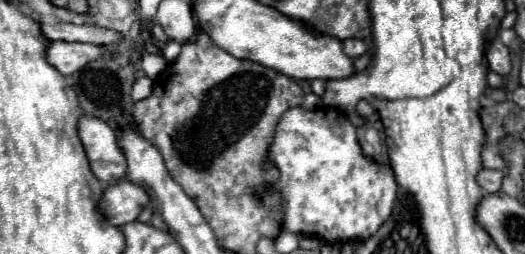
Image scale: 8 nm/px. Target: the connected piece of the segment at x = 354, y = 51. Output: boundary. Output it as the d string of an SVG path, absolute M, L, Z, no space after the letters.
M348 39L348 41L342 43L342 47L344 47L344 53L346 53L350 59L356 59L356 57L360 57L360 55L364 55L364 53L368 51L366 43L362 43L362 41L358 41L358 39Z

